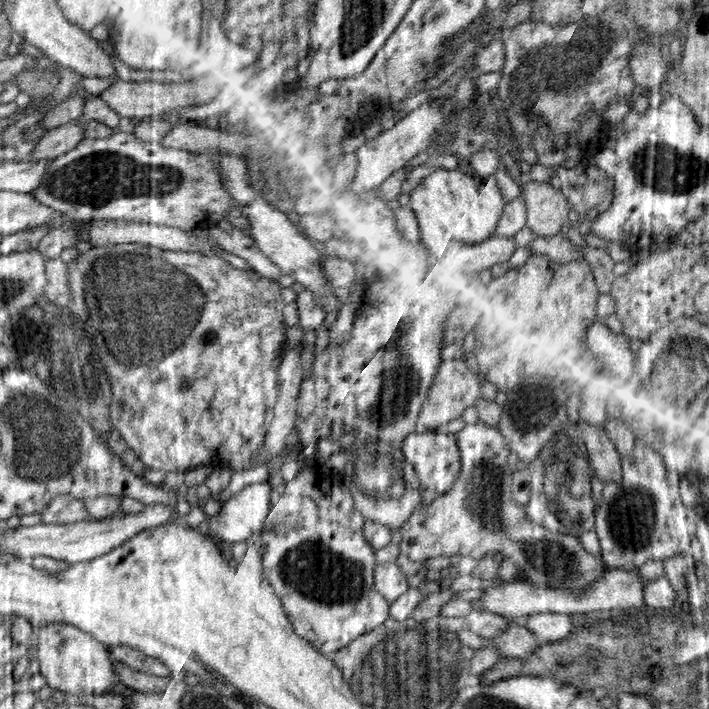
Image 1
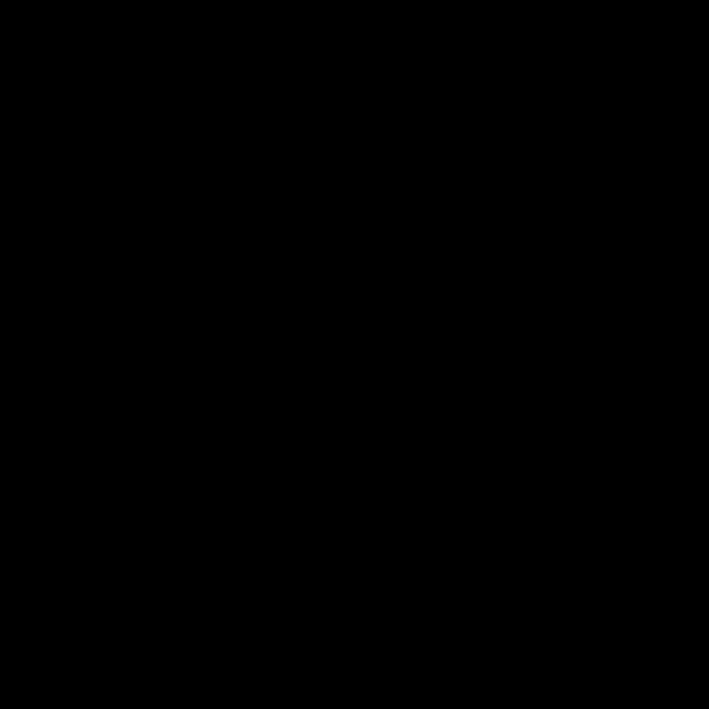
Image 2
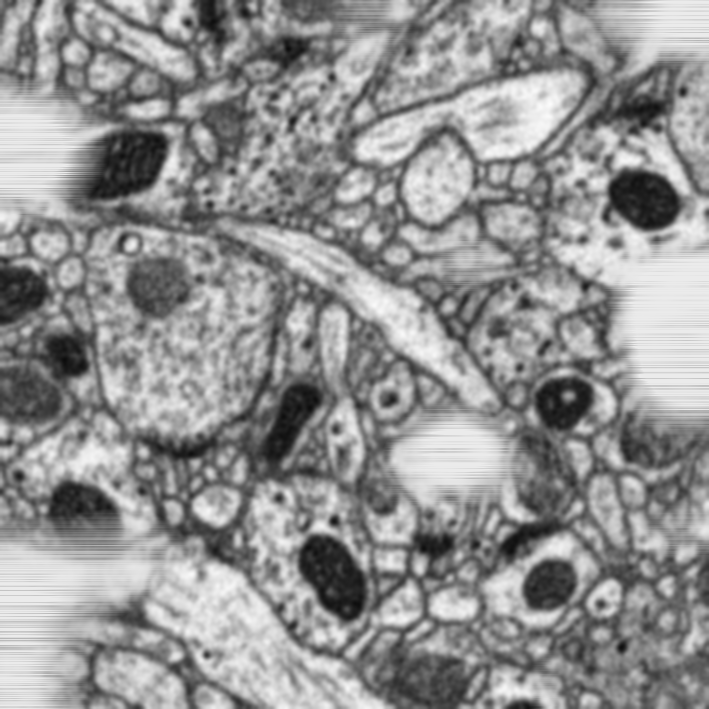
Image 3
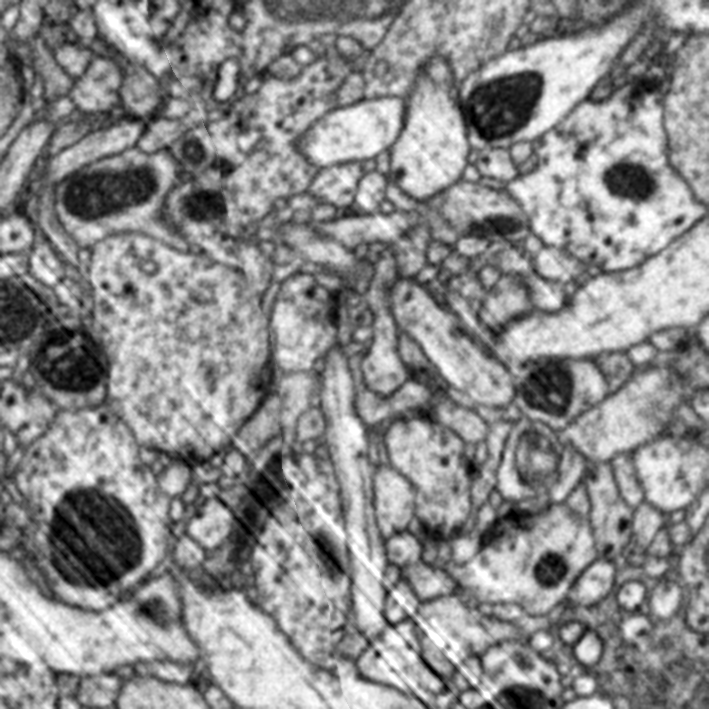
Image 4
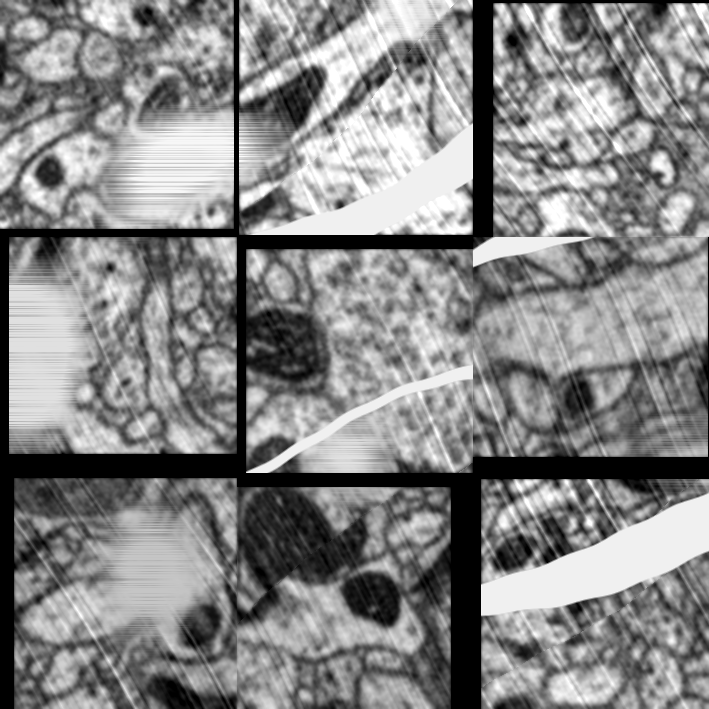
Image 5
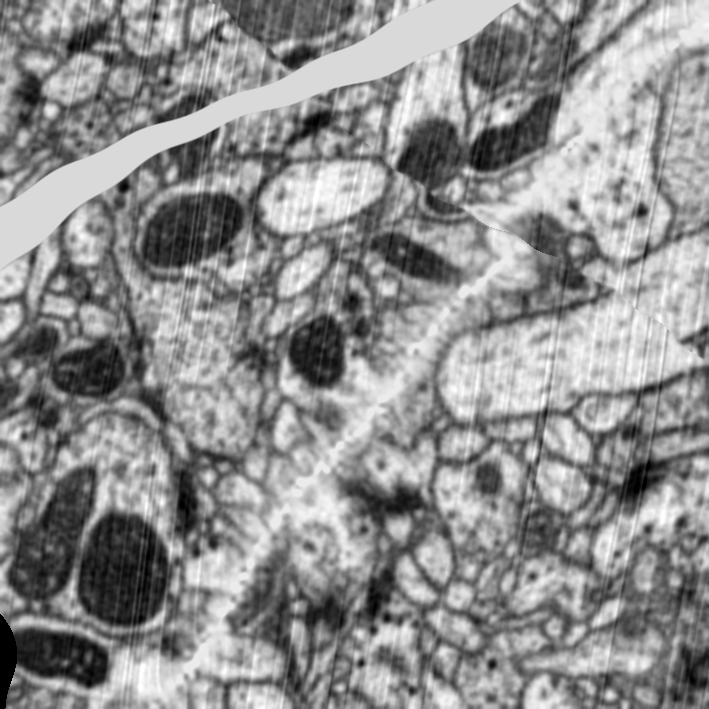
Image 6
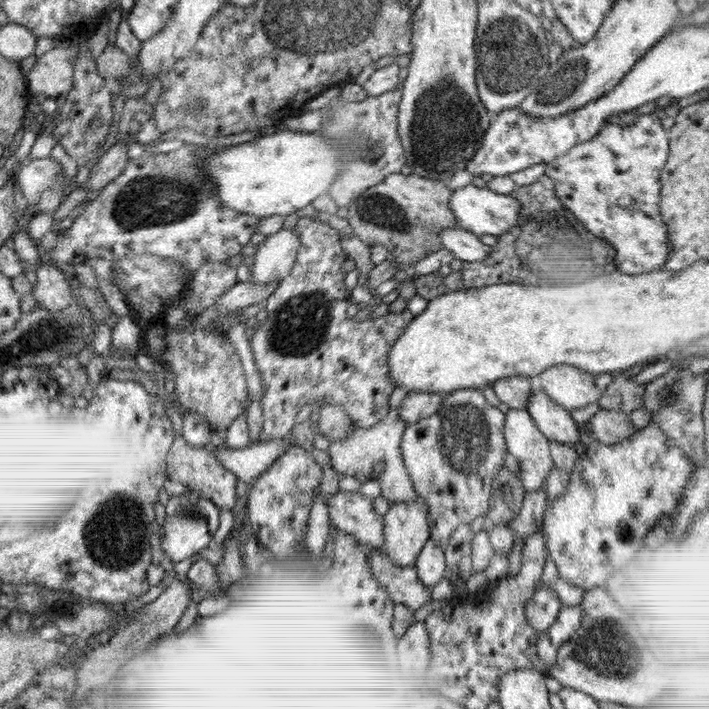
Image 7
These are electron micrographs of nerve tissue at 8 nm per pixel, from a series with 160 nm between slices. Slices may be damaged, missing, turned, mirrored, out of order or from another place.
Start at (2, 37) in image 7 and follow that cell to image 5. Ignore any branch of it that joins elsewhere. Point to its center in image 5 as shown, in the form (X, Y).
(26, 30)

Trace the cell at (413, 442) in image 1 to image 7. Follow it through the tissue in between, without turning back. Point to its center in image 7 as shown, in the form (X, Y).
(451, 456)

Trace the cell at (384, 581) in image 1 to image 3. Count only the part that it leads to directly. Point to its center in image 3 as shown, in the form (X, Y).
(401, 609)

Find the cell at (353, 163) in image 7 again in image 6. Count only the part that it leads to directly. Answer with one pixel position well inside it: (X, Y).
(370, 133)

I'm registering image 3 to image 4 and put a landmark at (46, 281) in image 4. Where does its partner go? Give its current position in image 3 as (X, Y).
(41, 265)

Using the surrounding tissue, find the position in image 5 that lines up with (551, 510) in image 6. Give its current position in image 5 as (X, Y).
(556, 42)

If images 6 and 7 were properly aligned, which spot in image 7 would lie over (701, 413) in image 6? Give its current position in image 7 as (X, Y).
(667, 401)

